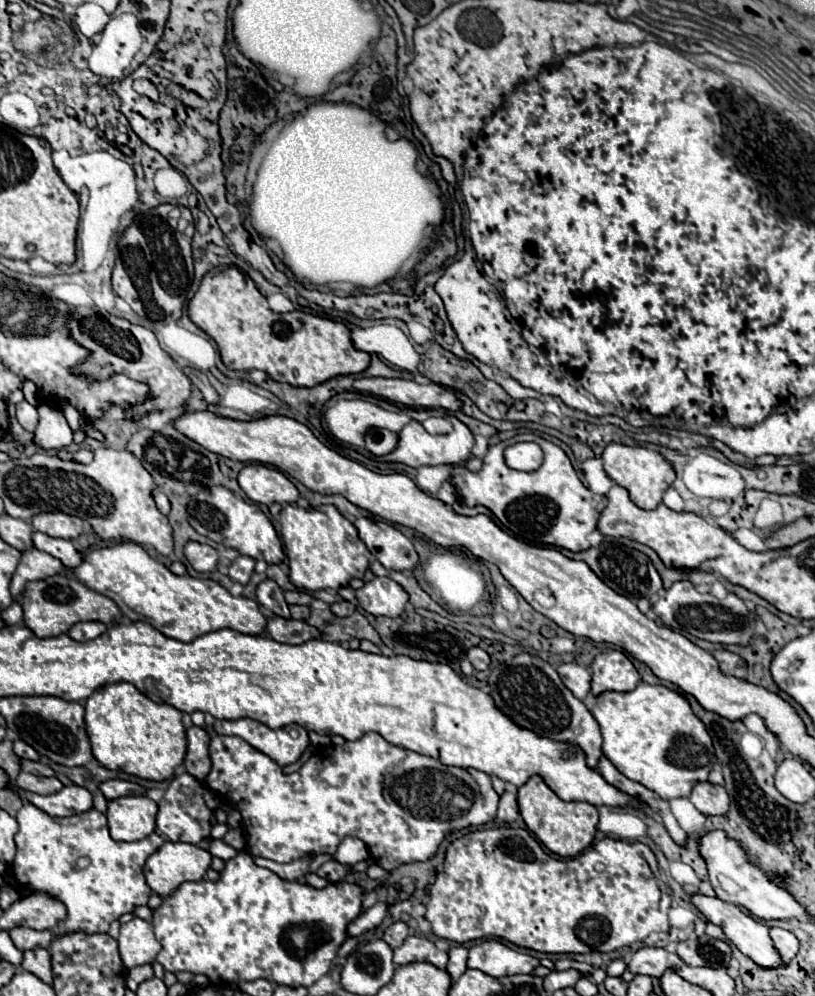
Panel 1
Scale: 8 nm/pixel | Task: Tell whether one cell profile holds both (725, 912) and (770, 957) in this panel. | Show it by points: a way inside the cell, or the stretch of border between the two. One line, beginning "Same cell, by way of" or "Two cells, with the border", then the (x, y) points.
Same cell, by way of (750, 932)

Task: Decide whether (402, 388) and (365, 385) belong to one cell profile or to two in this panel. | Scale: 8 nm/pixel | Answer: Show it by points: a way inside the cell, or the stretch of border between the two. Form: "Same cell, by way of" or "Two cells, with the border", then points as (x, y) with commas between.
Same cell, by way of (397, 390)

